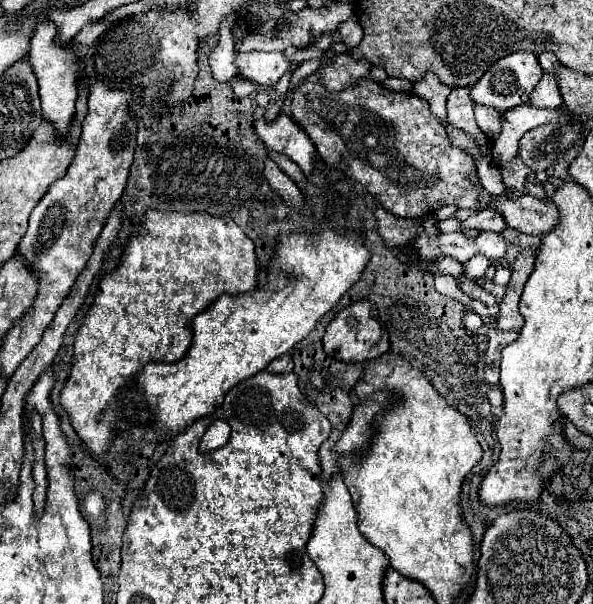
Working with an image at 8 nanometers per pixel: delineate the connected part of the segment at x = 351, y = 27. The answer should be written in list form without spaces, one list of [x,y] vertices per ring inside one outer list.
[[[355,18],[347,20],[345,28],[339,30],[339,36],[341,36],[341,42],[347,46],[347,50],[353,50],[361,42],[361,26],[359,26],[359,22]]]

